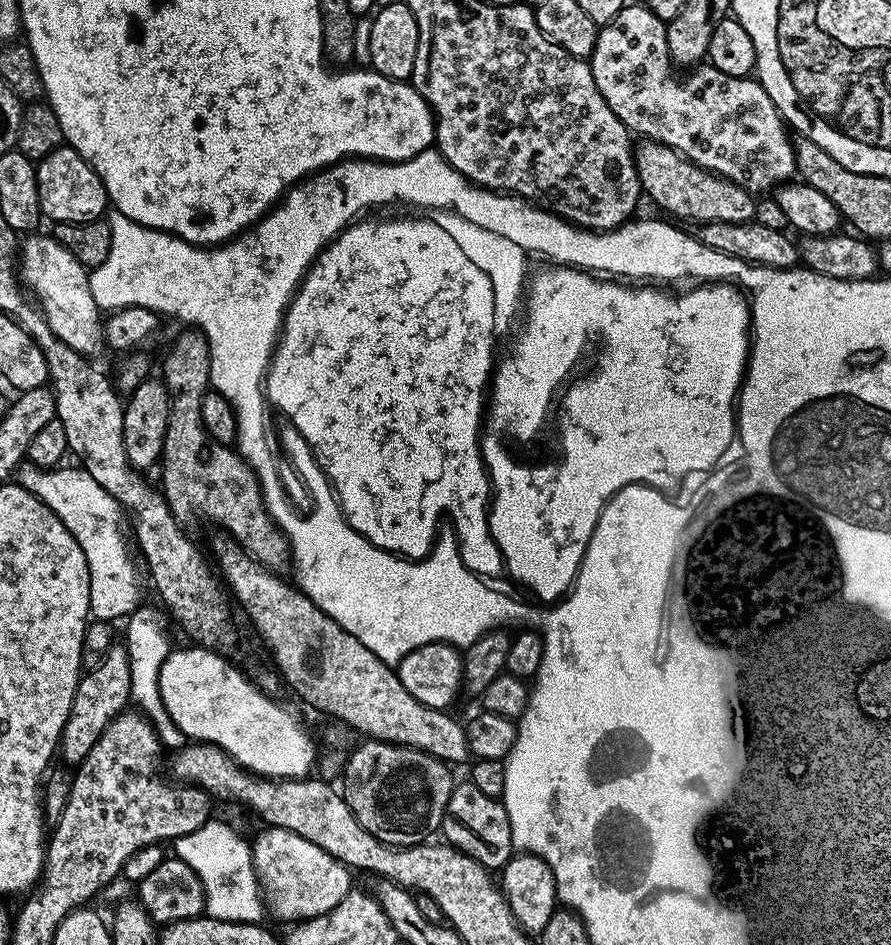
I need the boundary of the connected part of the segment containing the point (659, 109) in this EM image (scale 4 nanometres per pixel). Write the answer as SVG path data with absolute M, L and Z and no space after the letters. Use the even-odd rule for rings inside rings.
M629 3L596 34L596 45L590 57L594 82L602 98L606 98L610 110L614 110L629 133L636 135L637 132L640 138L670 146L682 153L691 164L716 172L753 194L771 193L777 185L787 184L797 175L793 137L788 136L784 117L759 79L752 78L749 84L740 84L742 76L722 74L711 66L700 66L689 71L685 80L676 80L673 64L656 64L656 44L666 44L666 25L654 18L643 3Z

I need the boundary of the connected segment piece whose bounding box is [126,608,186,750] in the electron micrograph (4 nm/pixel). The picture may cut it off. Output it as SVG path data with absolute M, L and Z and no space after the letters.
M140 608L132 616L128 624L128 640L126 647L130 658L130 690L131 703L151 720L156 728L156 736L165 749L176 750L185 743L185 736L176 729L166 706L160 697L160 667L166 662L170 645L166 637L160 633L160 616L152 608Z

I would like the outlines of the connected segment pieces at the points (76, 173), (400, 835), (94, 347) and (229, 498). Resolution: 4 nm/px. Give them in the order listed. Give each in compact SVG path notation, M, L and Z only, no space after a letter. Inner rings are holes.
M61 146L46 154L36 164L36 177L40 211L47 219L49 216L49 221L81 224L101 219L109 211L110 201L100 175L73 148Z
M370 739L360 743L362 744L349 756L348 760L345 759L342 770L343 779L346 778L344 797L359 824L369 830L370 834L379 841L395 848L411 848L429 839L432 832L437 833L443 825L446 806L456 785L455 779L452 780L449 765L417 748L401 744Z
M29 235L25 239L28 241L25 244L23 241L18 248L18 275L23 287L34 297L58 339L80 355L96 358L100 351L105 351L106 345L102 310L94 302L94 294L88 285L89 269L80 264L66 246L59 244L55 236L40 235Z
M180 330L176 336L176 341L168 348L168 353L164 356L164 373L162 373L162 379L166 390L168 391L168 397L170 398L170 418L168 419L168 425L166 426L166 442L164 443L164 454L162 457L162 468L164 464L164 484L162 483L162 491L166 502L170 506L170 510L174 514L174 518L179 524L185 526L191 525L191 520L209 520L212 524L217 524L217 529L223 530L227 533L231 539L237 541L244 551L252 555L255 560L259 560L265 568L273 570L280 570L280 567L285 563L286 565L290 560L290 545L289 539L285 536L284 532L272 521L272 515L266 510L264 505L264 499L262 498L262 490L260 489L260 483L258 478L254 474L252 467L248 465L241 458L240 453L236 451L235 447L223 444L222 442L214 442L214 438L208 436L206 426L202 422L202 398L206 393L210 391L210 385L212 379L210 378L210 346L208 345L208 339L204 337L204 333L199 330Z

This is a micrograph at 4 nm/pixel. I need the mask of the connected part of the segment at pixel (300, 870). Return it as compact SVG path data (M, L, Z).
M271 826L263 829L256 836L256 841L251 841L252 864L256 867L256 878L260 881L260 890L269 913L272 912L280 920L292 920L291 922L303 922L312 920L315 916L326 914L346 898L346 894L353 891L353 873L347 864L338 862L326 850L314 846L314 842L306 842L298 834L294 834L285 828L273 828Z

